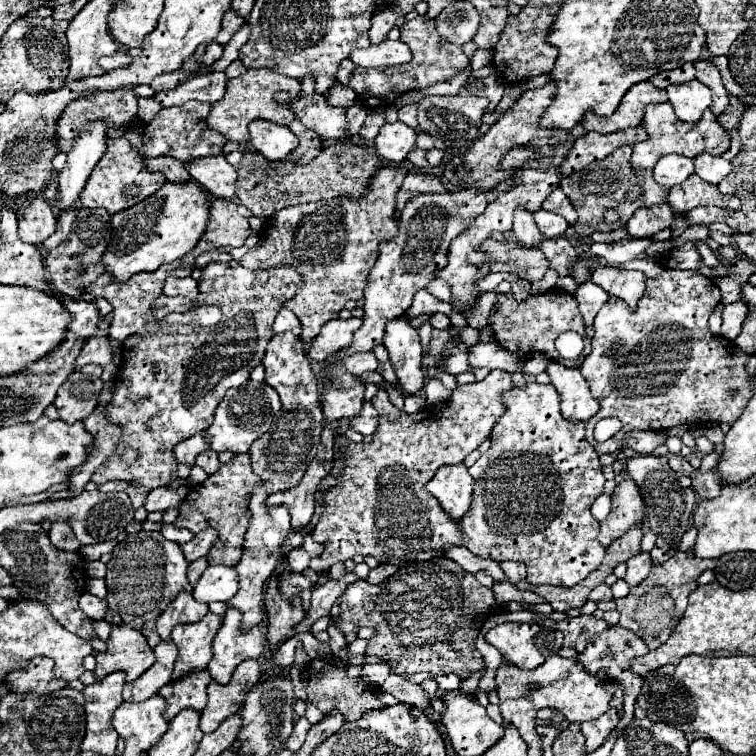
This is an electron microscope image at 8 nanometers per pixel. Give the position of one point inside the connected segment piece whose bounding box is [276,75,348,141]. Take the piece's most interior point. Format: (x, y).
(311, 108)

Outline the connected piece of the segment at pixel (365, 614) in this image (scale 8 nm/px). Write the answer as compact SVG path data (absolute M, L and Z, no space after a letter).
M446 555L400 567L392 577L388 577L378 585L370 585L368 581L354 581L340 597L340 607L342 607L342 615L338 627L346 635L346 639L354 641L358 637L360 627L376 627L378 635L370 639L366 655L374 655L382 661L390 661L392 669L398 675L412 677L414 673L422 673L422 671L432 675L454 673L464 681L474 673L486 669L486 663L478 653L474 641L480 635L486 617L498 607L498 601L494 599L490 587L480 585L472 573L464 571L458 563L454 563Z

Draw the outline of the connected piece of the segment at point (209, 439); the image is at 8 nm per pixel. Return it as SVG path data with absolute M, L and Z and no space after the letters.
M246 381L242 387L228 391L222 403L218 403L214 411L214 423L204 431L206 443L210 443L210 449L214 449L216 453L220 451L246 453L250 445L270 429L274 415L278 411L280 411L280 397L270 385Z

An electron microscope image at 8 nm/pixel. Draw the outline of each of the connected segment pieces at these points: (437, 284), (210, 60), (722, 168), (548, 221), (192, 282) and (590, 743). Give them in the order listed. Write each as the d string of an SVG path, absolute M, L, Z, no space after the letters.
M432 279L432 281L426 285L426 291L428 291L430 295L434 295L438 301L446 301L446 303L452 301L450 283L444 281L444 279Z
M210 43L208 49L206 49L206 53L204 53L204 57L202 57L202 65L206 65L206 67L214 65L214 61L218 61L218 59L222 57L222 51L224 51L222 45L218 45L218 43Z
M698 155L694 159L694 165L696 165L696 173L714 185L718 185L732 171L730 161L714 155Z
M544 209L536 211L534 219L536 219L536 223L538 223L538 227L540 227L540 231L542 231L544 237L558 237L558 235L562 235L568 229L566 219L562 219L556 213L544 211Z
M170 277L170 279L164 281L162 293L170 295L170 297L182 295L182 297L188 297L188 299L196 299L198 285L196 285L196 279L192 279L192 277Z
M614 707L606 715L594 719L594 721L584 721L582 733L586 737L586 751L596 751L606 741L606 735L610 735L610 731L614 731L616 725L618 725L618 713Z

